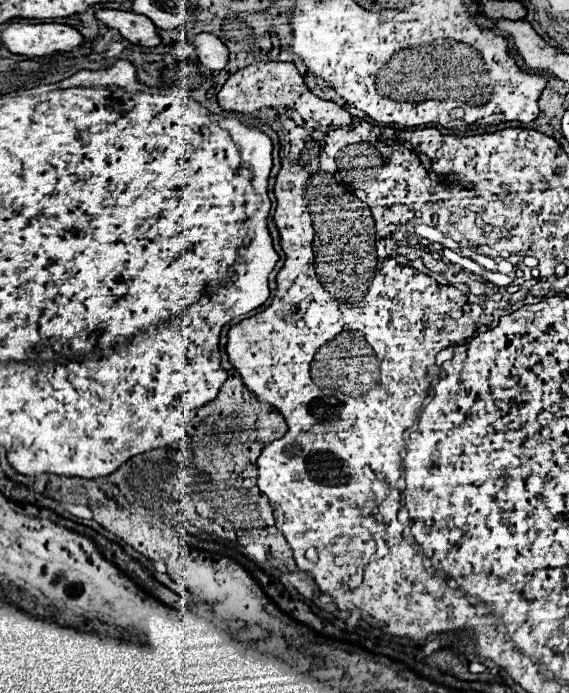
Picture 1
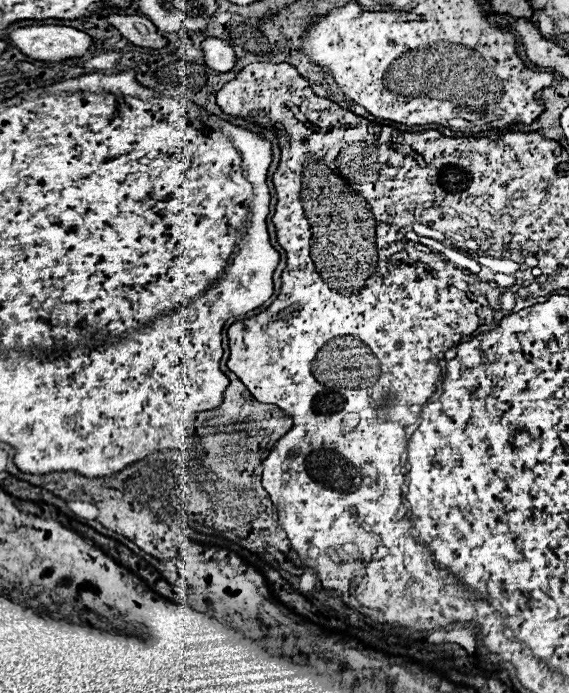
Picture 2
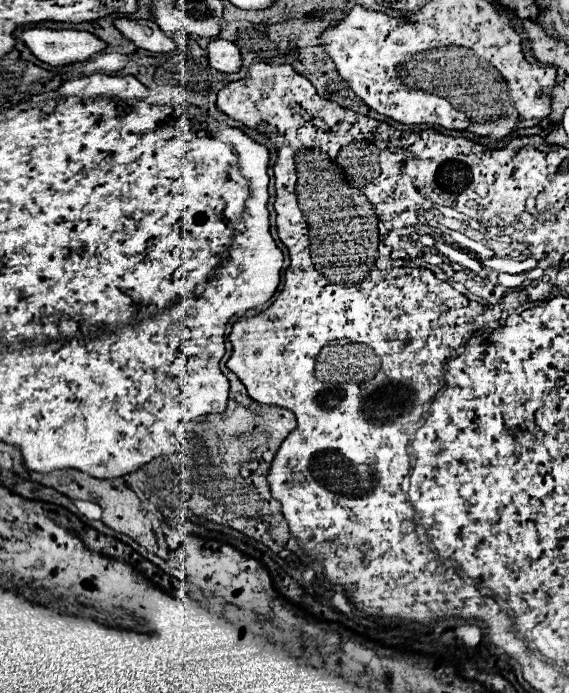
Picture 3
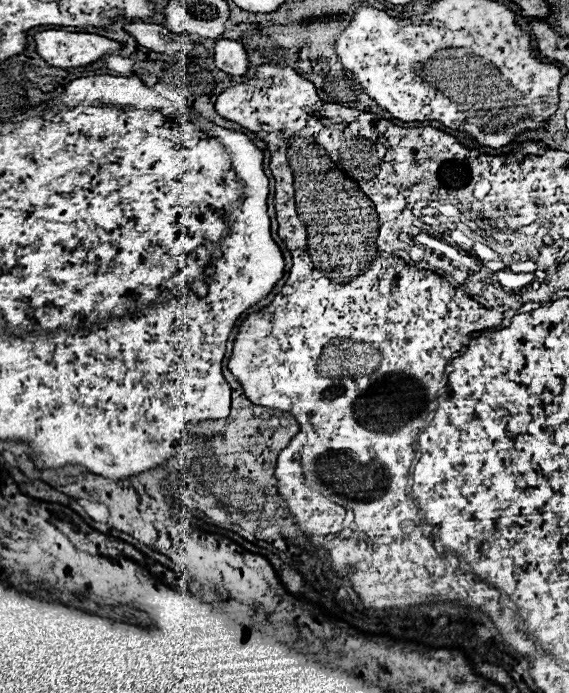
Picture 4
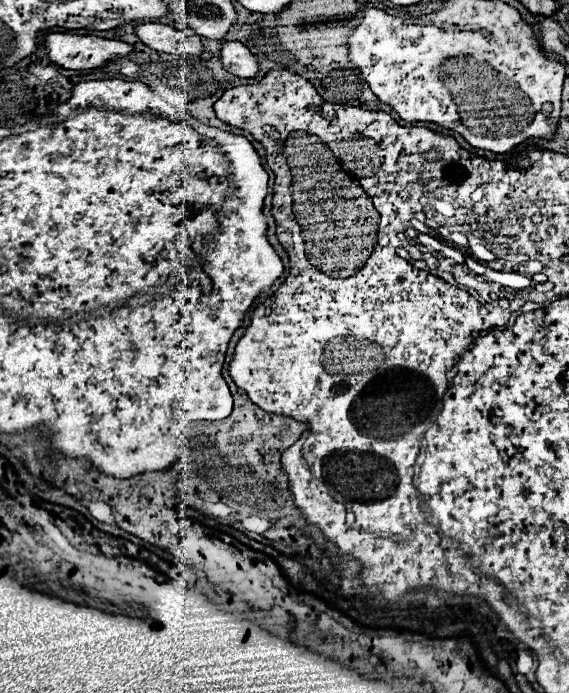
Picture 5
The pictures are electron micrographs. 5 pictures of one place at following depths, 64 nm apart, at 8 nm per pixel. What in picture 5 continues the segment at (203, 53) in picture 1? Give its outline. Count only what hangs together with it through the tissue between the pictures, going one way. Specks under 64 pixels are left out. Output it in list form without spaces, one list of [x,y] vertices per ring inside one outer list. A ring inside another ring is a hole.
[[[228,40],[222,42],[220,60],[222,60],[222,68],[238,78],[254,78],[258,72],[254,54],[240,42],[228,42]]]

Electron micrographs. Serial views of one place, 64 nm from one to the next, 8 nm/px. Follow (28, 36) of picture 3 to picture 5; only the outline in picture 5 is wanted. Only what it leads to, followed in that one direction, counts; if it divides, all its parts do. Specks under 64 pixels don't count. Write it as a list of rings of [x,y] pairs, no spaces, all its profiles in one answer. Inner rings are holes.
[[[68,32],[46,34],[42,46],[52,64],[58,64],[68,70],[98,68],[104,66],[106,62],[120,60],[134,50],[126,42],[98,38],[98,36],[78,36]]]

